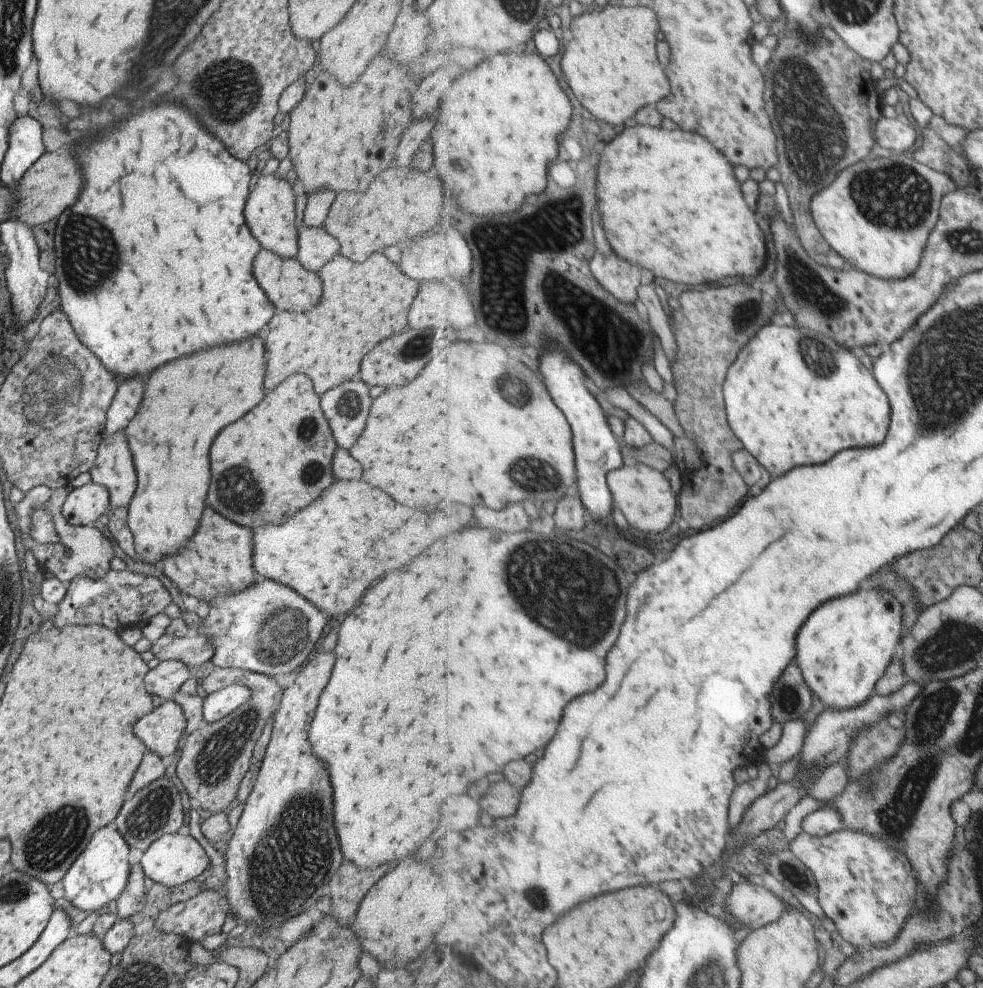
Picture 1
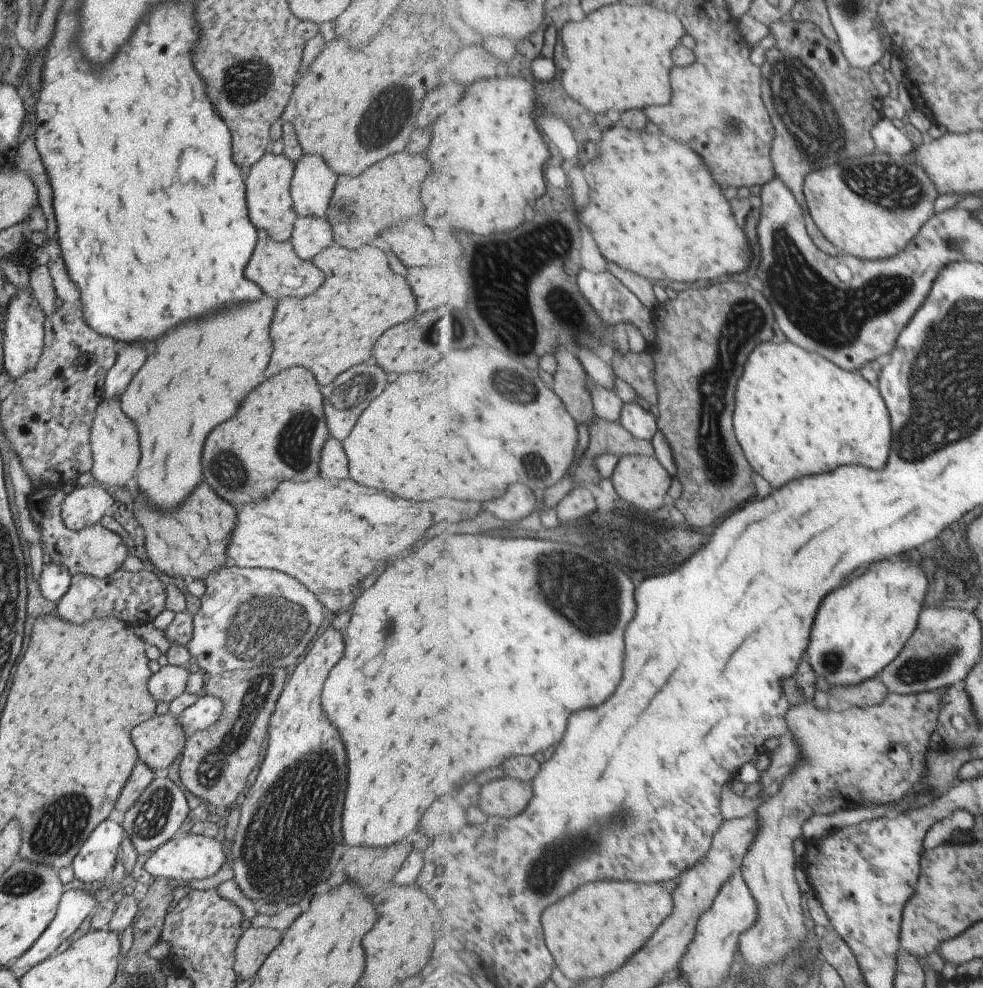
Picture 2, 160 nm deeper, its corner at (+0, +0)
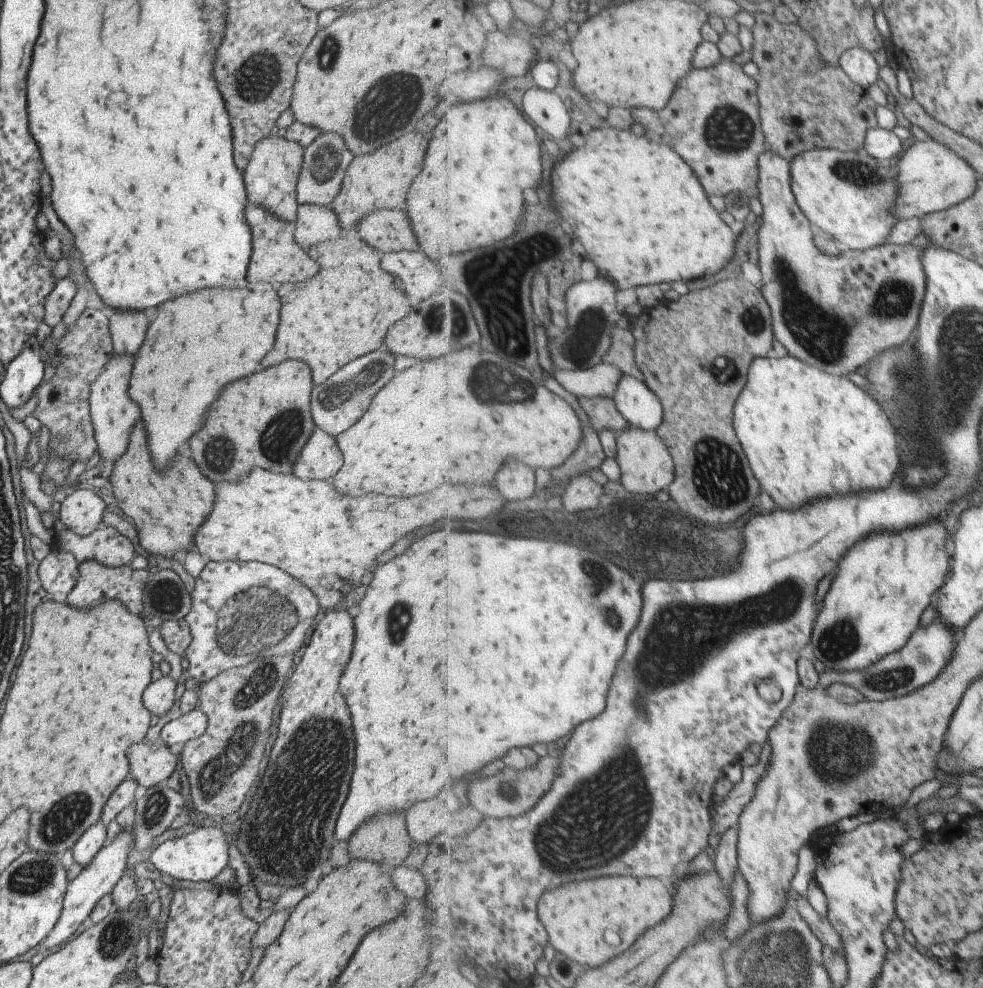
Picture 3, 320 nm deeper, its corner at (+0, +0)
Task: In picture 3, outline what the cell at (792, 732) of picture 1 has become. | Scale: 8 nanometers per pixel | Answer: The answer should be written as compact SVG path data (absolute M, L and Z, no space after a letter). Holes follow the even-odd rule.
M940 618L927 625L925 629L917 629L909 642L902 649L884 656L870 667L860 671L838 671L829 669L820 675L823 688L834 684L850 685L858 688L870 701L886 701L915 692L926 684L932 683L946 668L946 664L954 656L956 636L952 629Z

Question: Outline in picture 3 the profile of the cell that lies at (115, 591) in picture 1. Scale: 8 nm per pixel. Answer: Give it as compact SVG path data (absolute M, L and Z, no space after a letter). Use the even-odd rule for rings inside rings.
M89 559L78 563L78 575L73 588L66 594L67 604L75 608L99 606L107 599L119 599L132 615L142 616L142 588L146 583L149 572L146 569L132 569L128 565L108 567Z

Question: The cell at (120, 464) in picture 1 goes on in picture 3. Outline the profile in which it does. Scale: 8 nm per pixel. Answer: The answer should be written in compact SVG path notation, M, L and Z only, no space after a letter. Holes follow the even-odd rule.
M108 354L102 371L91 382L88 392L88 409L92 422L96 449L100 459L114 462L117 456L127 446L127 434L133 424L139 420L139 408L135 402L127 396L127 380L131 372L131 358L129 355Z

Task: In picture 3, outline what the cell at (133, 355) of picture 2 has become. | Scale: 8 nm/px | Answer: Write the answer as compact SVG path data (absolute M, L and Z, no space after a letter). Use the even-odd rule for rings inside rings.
M115 309L108 318L108 331L112 340L114 355L129 355L137 352L143 332L147 328L147 318L143 312Z

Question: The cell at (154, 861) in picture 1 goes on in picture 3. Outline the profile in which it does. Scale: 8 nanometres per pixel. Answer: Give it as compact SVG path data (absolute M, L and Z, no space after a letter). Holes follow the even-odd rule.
M220 826L195 828L193 832L175 837L158 844L149 851L148 860L156 868L171 878L189 882L209 882L227 864L227 847L231 837Z

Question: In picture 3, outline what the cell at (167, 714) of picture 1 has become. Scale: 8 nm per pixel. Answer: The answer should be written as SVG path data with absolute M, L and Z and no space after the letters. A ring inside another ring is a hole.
M159 739L154 744L144 744L143 741L137 746L133 744L127 750L128 777L143 788L151 788L171 776L176 758Z

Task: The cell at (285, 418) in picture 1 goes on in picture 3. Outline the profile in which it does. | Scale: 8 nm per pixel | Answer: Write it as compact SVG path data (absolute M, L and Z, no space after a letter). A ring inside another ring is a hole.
M285 360L281 364L275 364L271 368L263 368L259 372L253 372L251 376L239 378L227 386L221 388L217 400L207 410L205 424L191 434L191 440L187 440L191 458L197 464L197 468L203 472L205 478L209 478L213 484L221 480L237 482L241 476L249 472L251 466L259 466L269 472L283 472L289 474L289 468L299 454L299 448L309 438L311 428L315 427L309 412L309 394L311 394L311 374L309 368L299 360Z

